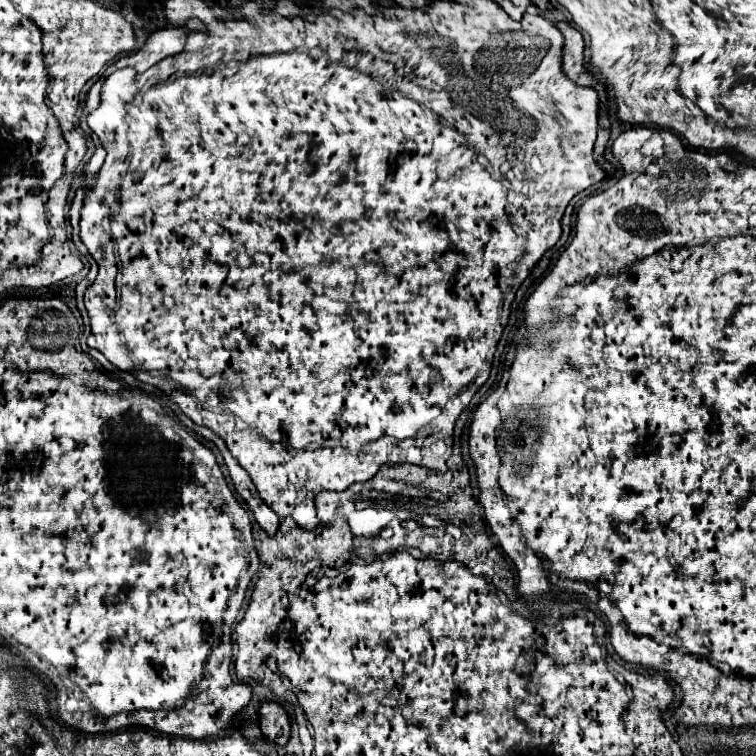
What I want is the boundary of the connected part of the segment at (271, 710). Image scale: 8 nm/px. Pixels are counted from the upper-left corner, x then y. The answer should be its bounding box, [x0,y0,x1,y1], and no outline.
[260,701,290,747]

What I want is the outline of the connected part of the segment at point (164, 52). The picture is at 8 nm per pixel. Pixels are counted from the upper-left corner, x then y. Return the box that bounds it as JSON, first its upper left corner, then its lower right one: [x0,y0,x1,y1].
[110,19,206,73]

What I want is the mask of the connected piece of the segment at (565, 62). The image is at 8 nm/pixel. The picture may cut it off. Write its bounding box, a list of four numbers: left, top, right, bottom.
[554,23,584,81]

